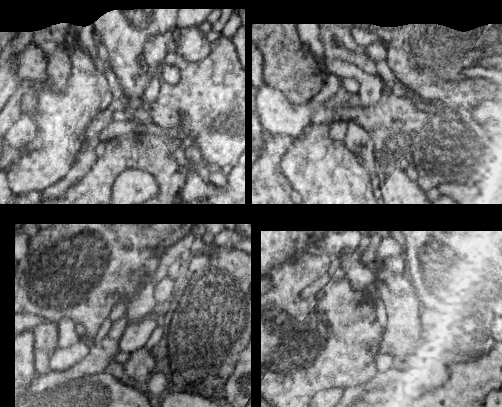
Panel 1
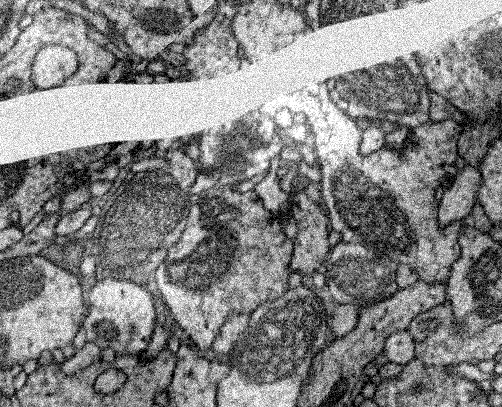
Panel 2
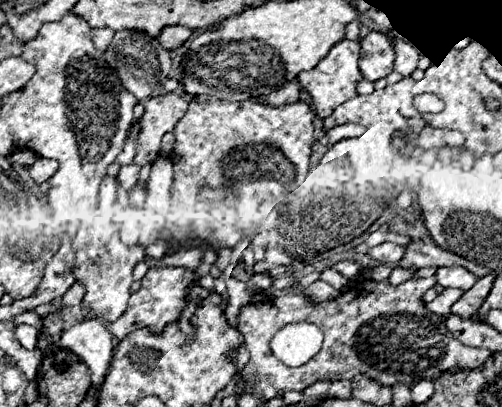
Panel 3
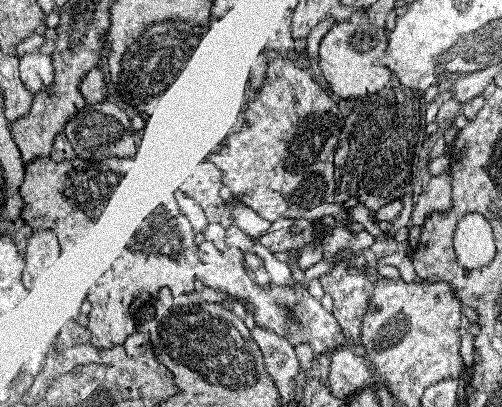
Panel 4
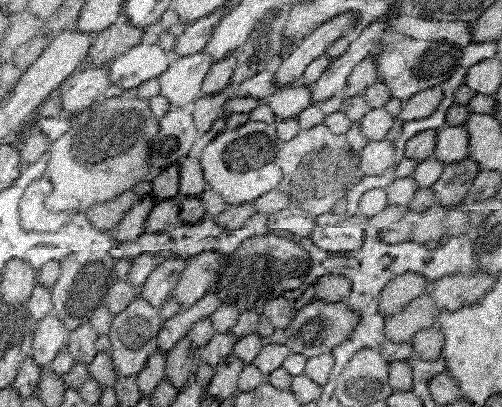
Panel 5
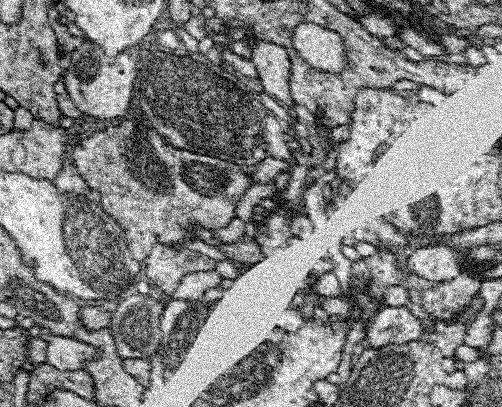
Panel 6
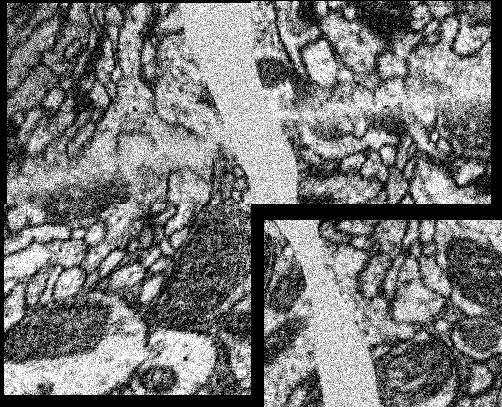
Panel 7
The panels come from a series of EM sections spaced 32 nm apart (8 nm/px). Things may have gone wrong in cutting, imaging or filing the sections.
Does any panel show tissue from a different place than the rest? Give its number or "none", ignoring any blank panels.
5

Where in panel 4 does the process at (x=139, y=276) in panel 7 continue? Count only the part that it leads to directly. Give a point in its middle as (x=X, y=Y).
(x=466, y=88)

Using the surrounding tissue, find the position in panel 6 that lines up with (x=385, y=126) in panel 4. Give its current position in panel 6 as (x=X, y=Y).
(x=169, y=71)

